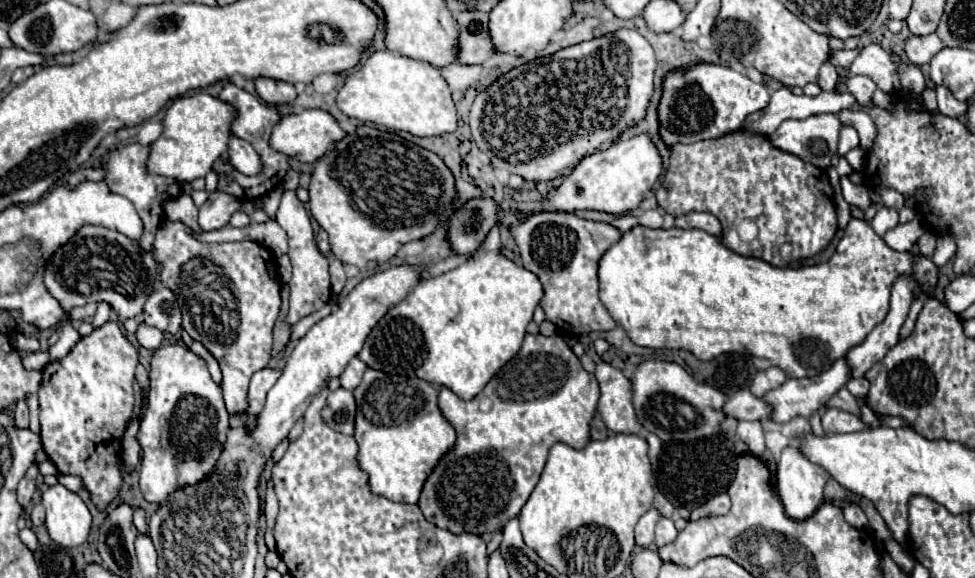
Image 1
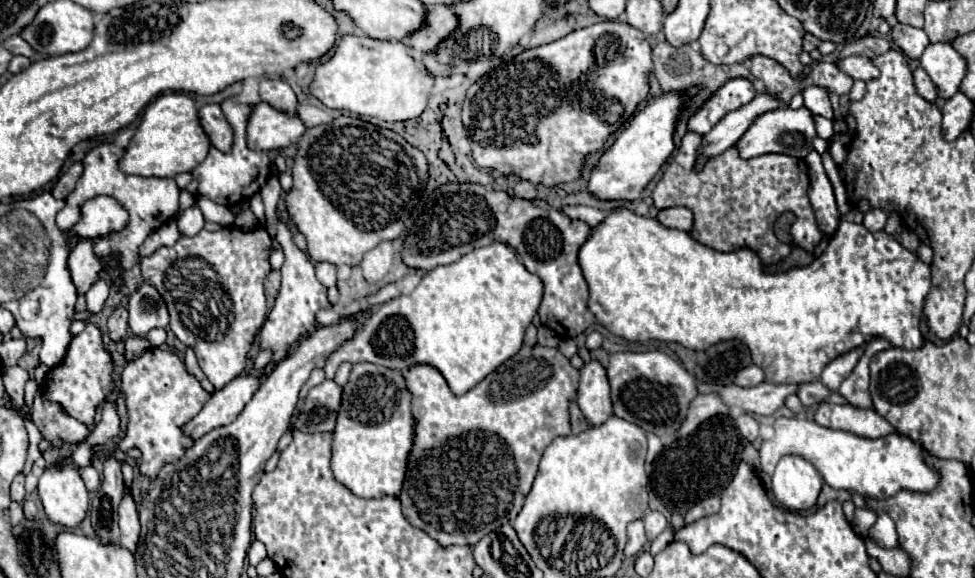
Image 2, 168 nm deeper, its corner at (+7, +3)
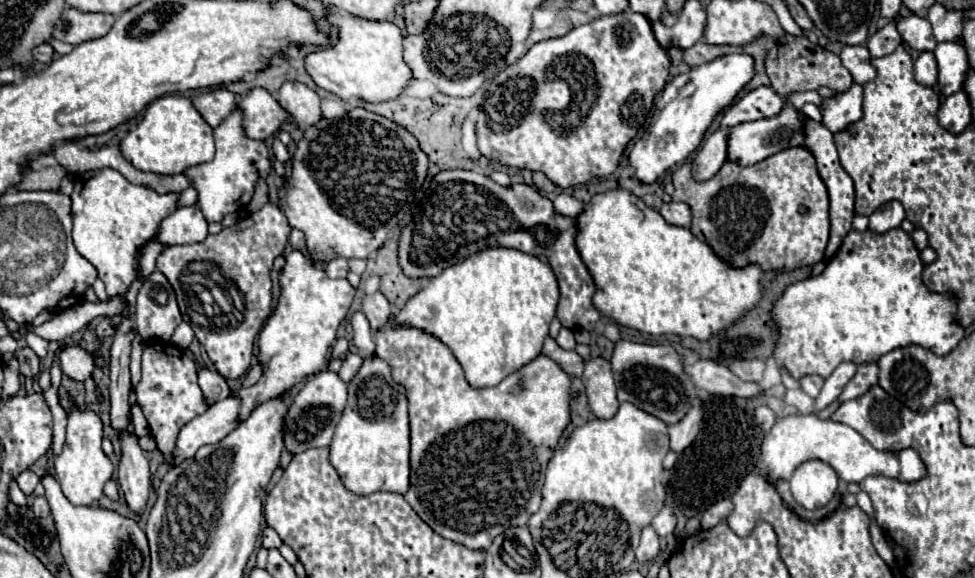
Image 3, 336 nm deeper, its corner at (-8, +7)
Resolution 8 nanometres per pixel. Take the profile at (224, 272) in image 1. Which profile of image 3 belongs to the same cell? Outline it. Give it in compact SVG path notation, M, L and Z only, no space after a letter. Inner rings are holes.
M268 202L262 210L250 214L248 218L244 218L242 222L238 222L236 226L230 228L222 228L222 232L218 234L208 234L208 238L204 242L196 242L196 244L176 244L176 246L168 246L156 260L156 268L168 278L168 282L172 284L178 304L180 304L180 312L184 316L184 322L188 322L198 338L198 342L204 346L204 350L208 352L210 360L214 362L216 370L230 380L242 378L246 374L246 370L252 364L254 358L254 340L260 334L264 322L268 320L268 316L272 314L272 280L270 280L270 270L274 264L274 258L280 256L288 244L288 236L290 236L290 226L288 220L284 218L282 210ZM212 288L216 288L220 294L228 298L230 302L230 312L224 312L220 304L216 304L218 298L214 298Z

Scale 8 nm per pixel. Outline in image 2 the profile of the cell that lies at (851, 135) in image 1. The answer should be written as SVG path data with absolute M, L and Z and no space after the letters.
M811 86L809 90L805 90L803 94L805 98L805 108L811 110L813 114L821 114L825 118L833 118L833 106L829 100L829 94L825 90L821 90L819 86Z

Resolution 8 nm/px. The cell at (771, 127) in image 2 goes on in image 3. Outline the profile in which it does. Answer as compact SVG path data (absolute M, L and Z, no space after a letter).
M784 102L778 116L754 120L754 122L744 122L740 126L730 128L728 158L742 164L742 166L750 166L750 164L762 162L764 158L768 158L780 150L794 148L794 146L804 146L804 116L790 102Z

